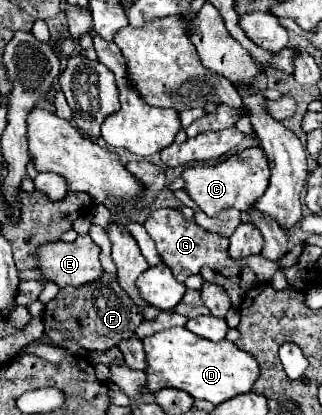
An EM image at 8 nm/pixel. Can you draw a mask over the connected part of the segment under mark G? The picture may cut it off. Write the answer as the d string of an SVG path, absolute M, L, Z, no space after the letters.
M164 208L164 210L154 210L146 222L144 222L146 232L154 240L158 254L162 262L172 270L176 280L184 282L190 274L198 274L202 266L210 266L212 270L224 268L224 266L234 266L234 260L228 258L226 254L226 238L212 234L194 222L186 222L184 216L176 208Z

